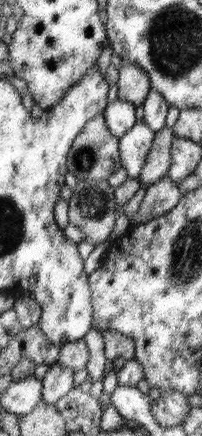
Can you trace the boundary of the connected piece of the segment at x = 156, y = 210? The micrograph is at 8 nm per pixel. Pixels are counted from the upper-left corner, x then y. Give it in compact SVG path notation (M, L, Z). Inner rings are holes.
M164 175L145 188L144 199L133 219L144 224L160 215L168 214L181 200L183 193L168 175Z

